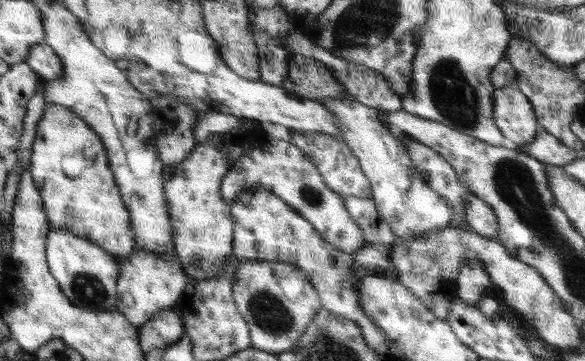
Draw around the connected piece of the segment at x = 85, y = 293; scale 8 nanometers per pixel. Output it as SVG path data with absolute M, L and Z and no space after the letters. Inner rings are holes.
M51 227L45 242L46 262L61 290L75 306L83 311L115 311L116 285L120 272L119 261L105 249L83 236Z

